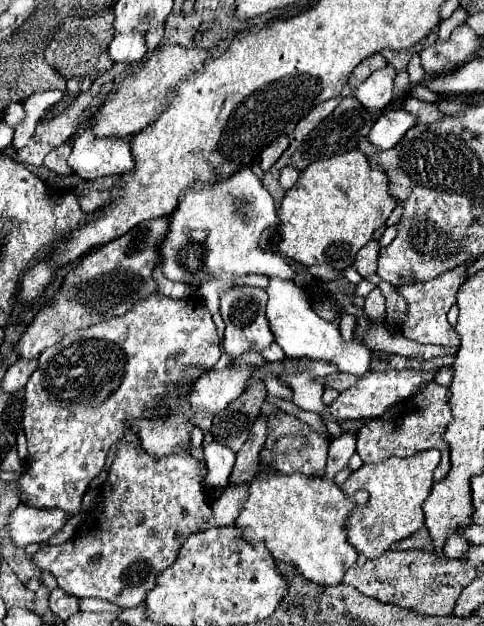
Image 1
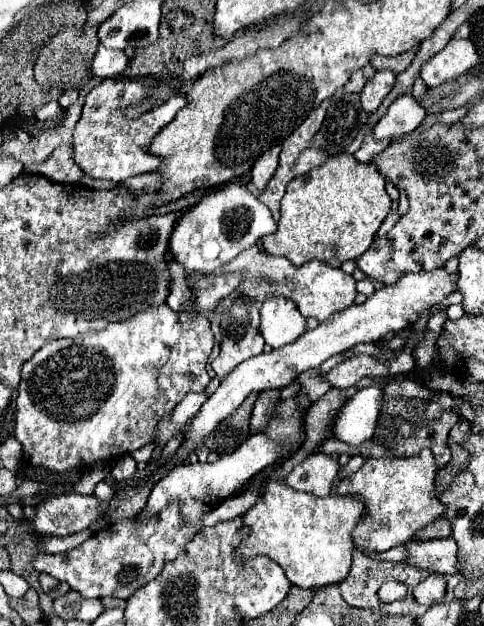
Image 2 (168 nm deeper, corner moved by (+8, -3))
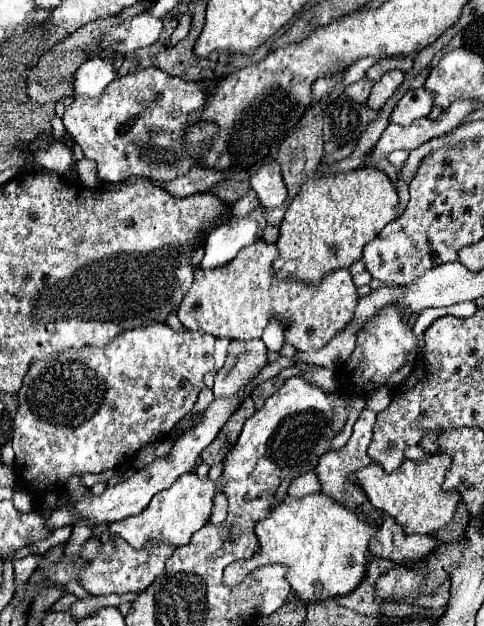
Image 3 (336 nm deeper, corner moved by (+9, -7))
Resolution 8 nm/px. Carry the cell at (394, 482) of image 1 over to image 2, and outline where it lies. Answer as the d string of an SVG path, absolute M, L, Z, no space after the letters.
M424 448L418 456L410 456L410 458L380 458L380 460L368 458L368 462L358 472L344 478L336 488L338 494L360 494L366 498L366 512L364 512L364 516L362 516L362 520L356 526L354 536L352 536L356 542L356 548L362 552L390 550L394 546L406 544L408 540L414 538L416 530L432 524L438 516L442 516L444 504L438 500L438 496L434 492L436 472L438 472L438 466L436 466L434 454L432 454L432 450Z

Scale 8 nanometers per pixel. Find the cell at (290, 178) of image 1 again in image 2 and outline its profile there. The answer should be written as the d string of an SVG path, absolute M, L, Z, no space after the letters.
M308 148L300 154L300 158L296 160L294 164L294 172L296 174L304 174L308 170L312 170L314 166L320 166L324 160L328 158L328 154L324 154L322 150L316 150L316 148Z

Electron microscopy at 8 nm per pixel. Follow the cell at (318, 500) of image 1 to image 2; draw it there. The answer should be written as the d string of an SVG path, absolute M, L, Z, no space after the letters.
M270 480L264 484L260 502L244 514L244 524L250 526L252 532L234 552L234 562L248 562L256 556L268 556L278 566L284 568L288 580L298 588L316 590L328 584L338 584L348 576L348 570L352 564L352 552L354 552L352 532L358 520L362 518L362 514L364 514L364 504L358 498L336 496L336 494L320 498L308 492L298 492L290 488L284 480Z

